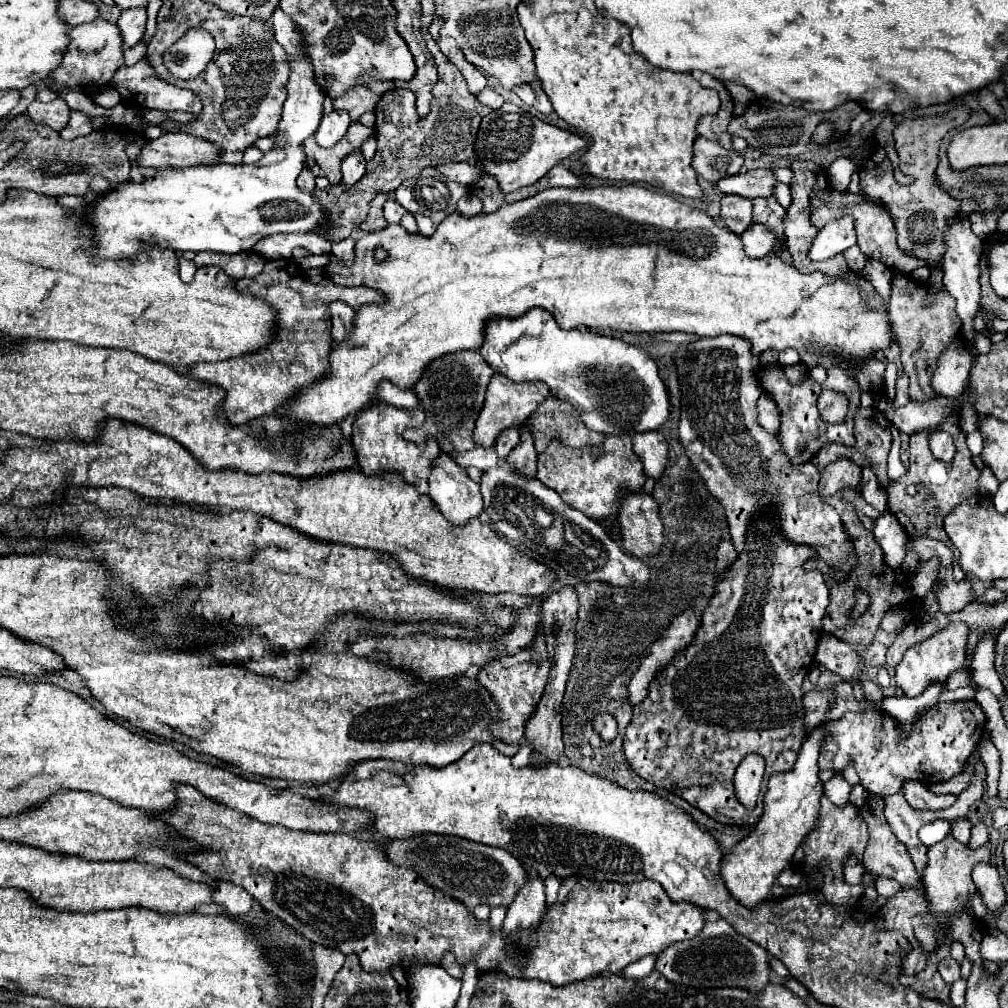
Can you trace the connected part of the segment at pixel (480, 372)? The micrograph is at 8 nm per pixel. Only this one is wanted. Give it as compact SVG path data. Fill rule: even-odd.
M458 351L458 353L446 353L438 359L434 359L422 373L420 381L414 383L414 393L420 401L422 411L426 413L426 421L422 427L414 431L406 431L404 437L422 443L434 437L436 441L448 441L452 443L454 451L470 451L476 447L472 439L472 431L478 419L478 413L484 405L484 393L492 379L494 371L492 367L478 355L478 351Z

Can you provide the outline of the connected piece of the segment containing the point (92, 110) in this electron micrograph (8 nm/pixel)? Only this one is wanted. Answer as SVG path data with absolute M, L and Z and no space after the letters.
M66 89L66 91L60 91L62 99L68 103L70 109L76 109L76 111L82 111L86 115L92 115L92 117L102 117L108 113L108 109L102 109L98 105L92 103L92 99L80 91L72 91L72 89Z

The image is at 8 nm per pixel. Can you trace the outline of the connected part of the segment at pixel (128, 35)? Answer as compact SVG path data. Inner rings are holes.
M128 9L122 11L122 15L118 17L118 27L122 29L122 37L124 37L124 49L130 49L132 45L136 45L146 31L146 9Z

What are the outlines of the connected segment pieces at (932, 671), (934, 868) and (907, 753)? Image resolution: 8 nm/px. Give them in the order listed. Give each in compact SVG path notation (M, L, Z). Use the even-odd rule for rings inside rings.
M948 625L944 631L936 633L934 637L930 637L928 641L914 645L912 649L906 651L902 663L896 667L896 685L902 689L902 693L906 697L918 697L918 693L922 693L922 689L926 689L926 685L932 685L932 681L942 681L946 683L946 679L964 667L966 661L966 625Z
M948 835L944 841L936 843L928 851L928 867L924 873L924 889L926 889L926 901L928 901L928 917L916 915L912 921L914 935L924 949L924 953L932 953L938 945L938 935L948 931L948 923L954 917L960 917L966 907L970 907L972 897L976 895L976 885L970 877L974 865L988 863L992 857L990 843L982 845L980 849L970 849L962 843L958 843L952 835Z
M974 701L940 703L940 707L934 707L914 723L912 735L904 741L900 741L894 719L878 709L846 713L842 719L830 721L828 731L828 747L822 747L818 759L820 770L842 771L854 761L862 787L870 793L888 797L898 793L906 779L928 781L926 785L932 785L958 775L982 737L984 711Z

